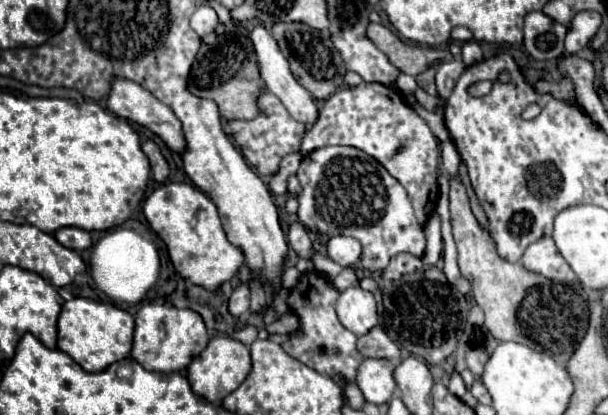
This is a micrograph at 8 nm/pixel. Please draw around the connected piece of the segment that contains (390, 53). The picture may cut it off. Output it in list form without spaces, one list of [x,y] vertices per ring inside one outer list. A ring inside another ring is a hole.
[[[369,23],[367,37],[389,57],[389,61],[401,69],[403,73],[417,75],[431,67],[435,61],[449,61],[453,55],[445,49],[435,47],[419,47],[403,43],[391,29],[381,23]]]

